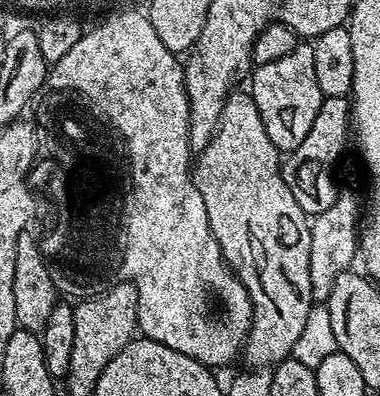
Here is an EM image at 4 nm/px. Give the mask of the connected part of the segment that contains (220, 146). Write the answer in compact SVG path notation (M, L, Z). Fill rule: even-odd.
M233 92L227 97L215 135L194 159L193 177L195 187L201 192L201 200L205 200L209 228L219 241L228 266L245 284L251 297L251 331L247 334L247 345L243 347L242 361L247 361L251 368L274 368L279 362L292 357L297 340L301 340L301 332L305 332L305 320L309 320L313 305L309 282L311 224L293 192L289 192L289 184L285 184L281 173L281 152L273 140L269 140L269 132L265 132L265 124L261 124L257 104L250 93L239 93Z

